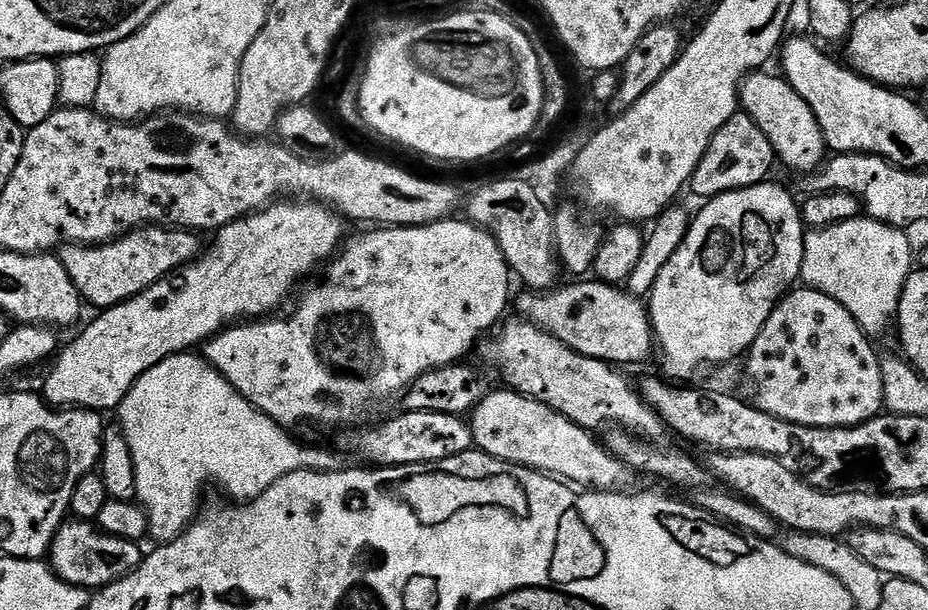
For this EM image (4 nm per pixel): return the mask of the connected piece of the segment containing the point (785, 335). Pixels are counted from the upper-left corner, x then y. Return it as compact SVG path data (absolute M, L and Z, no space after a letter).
M807 286L797 287L789 291L783 300L777 303L776 309L766 318L766 326L758 334L751 348L746 353L748 360L748 381L744 384L743 395L753 408L762 410L774 418L782 418L786 422L794 422L811 428L855 428L858 424L864 424L867 420L875 420L885 411L884 406L884 383L882 382L882 370L880 369L880 356L872 349L873 341L865 336L864 331L858 326L858 322L850 315L841 304L834 298L822 294L818 290Z

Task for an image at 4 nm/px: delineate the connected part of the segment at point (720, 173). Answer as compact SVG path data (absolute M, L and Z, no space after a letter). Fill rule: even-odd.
M737 114L714 134L702 162L694 170L690 181L690 192L703 198L720 196L724 192L733 192L739 188L749 188L755 184L765 183L772 172L772 164L777 163L774 146L766 134L758 128L748 115Z

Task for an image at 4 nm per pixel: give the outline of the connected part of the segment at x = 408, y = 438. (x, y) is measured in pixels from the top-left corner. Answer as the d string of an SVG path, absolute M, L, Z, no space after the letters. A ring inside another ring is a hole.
M404 410L401 413L397 420L392 420L389 424L377 423L375 426L368 426L357 431L360 433L348 440L349 446L353 448L351 451L357 457L360 455L364 459L361 461L402 468L410 464L436 463L473 449L475 440L472 428L463 417L437 414L433 411L409 412Z

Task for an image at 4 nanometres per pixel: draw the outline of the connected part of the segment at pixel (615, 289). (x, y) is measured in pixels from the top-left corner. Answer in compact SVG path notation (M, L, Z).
M584 278L579 282L568 282L565 288L560 288L561 286L553 287L547 292L533 292L531 290L521 291L521 296L517 295L514 300L514 308L517 308L519 315L523 319L527 320L528 323L538 326L544 332L548 332L554 338L558 338L558 342L562 342L566 346L570 346L570 350L574 350L578 354L583 356L589 356L595 360L602 360L606 364L611 364L613 366L624 366L620 364L644 364L648 359L651 358L652 352L654 356L654 337L652 334L652 319L648 316L648 309L646 307L645 301L641 297L633 296L631 292L625 290L623 287L617 286L615 284L603 284L600 280L595 278Z

